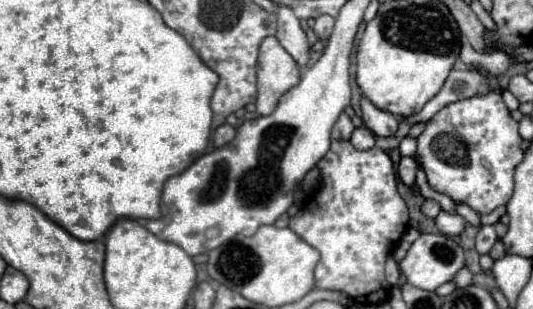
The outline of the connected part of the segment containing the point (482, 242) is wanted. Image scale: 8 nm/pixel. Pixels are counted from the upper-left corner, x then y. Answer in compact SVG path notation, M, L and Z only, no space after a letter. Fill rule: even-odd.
M482 225L478 235L476 235L476 249L478 249L478 253L480 255L488 253L492 249L492 245L496 243L496 239L498 239L498 235L494 231L494 225Z

